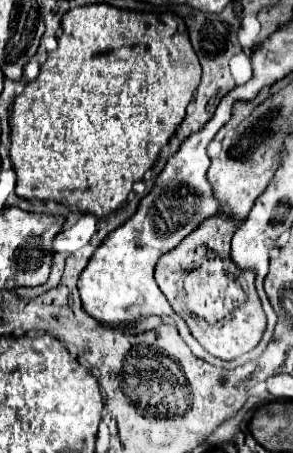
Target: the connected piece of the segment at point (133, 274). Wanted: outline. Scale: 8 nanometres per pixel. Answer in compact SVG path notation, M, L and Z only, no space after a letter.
M271 36L251 56L253 76L247 84L233 88L219 102L213 118L195 134L183 140L181 148L167 160L163 172L157 176L153 190L139 202L137 212L119 228L115 228L91 256L87 268L79 276L79 294L87 314L103 324L127 324L139 316L173 316L175 310L167 304L165 294L159 290L153 268L157 260L171 248L175 248L199 222L211 216L211 186L205 178L209 170L207 144L221 130L221 116L229 116L235 100L253 100L261 88L271 86Z

